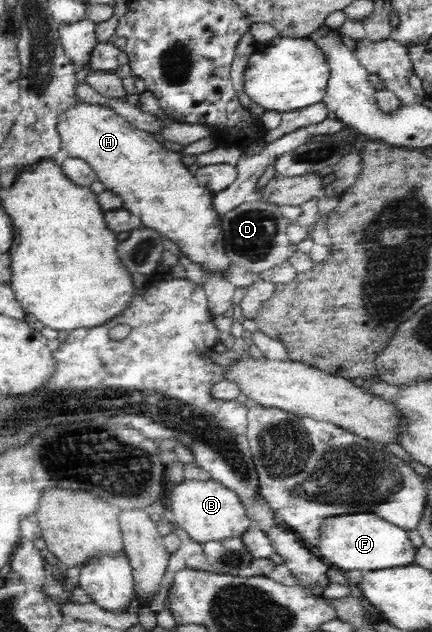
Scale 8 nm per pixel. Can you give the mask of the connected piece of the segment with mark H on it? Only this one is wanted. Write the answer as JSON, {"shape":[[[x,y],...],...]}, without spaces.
{"shape":[[[76,101],[64,107],[57,116],[56,130],[61,141],[61,149],[72,158],[81,158],[97,174],[106,190],[115,192],[122,198],[123,207],[140,218],[143,226],[154,229],[172,240],[181,252],[192,262],[200,264],[204,271],[220,271],[231,263],[225,255],[224,235],[221,221],[214,210],[212,201],[216,196],[207,188],[202,188],[182,162],[182,153],[168,150],[155,136],[128,122],[114,109],[102,104]]]}

